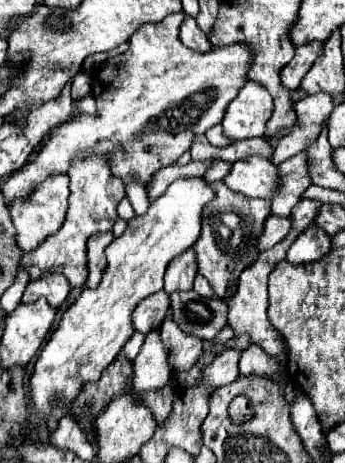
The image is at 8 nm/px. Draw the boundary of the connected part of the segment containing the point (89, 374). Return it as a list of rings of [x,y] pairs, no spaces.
[[[203,178],[177,180],[163,196],[151,202],[143,216],[133,216],[133,220],[127,222],[127,230],[107,246],[107,270],[103,272],[101,284],[95,290],[85,288],[75,304],[67,308],[33,366],[29,380],[33,414],[47,420],[55,408],[55,400],[63,406],[63,412],[69,414],[83,386],[101,378],[101,372],[117,358],[123,344],[135,332],[129,322],[133,304],[163,288],[167,264],[197,240],[201,232],[201,212],[209,200],[213,200],[213,190],[207,188]]]

